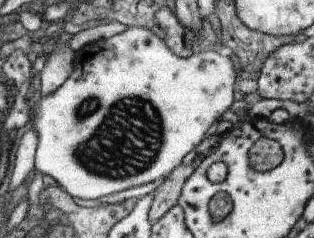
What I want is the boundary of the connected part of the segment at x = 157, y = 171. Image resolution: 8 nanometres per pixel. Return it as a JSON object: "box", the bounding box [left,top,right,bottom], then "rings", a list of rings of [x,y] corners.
{"box":[32,27,235,201],"rings":[[[132,27],[122,32],[120,35],[94,42],[93,44],[84,46],[75,57],[73,62],[74,69],[71,71],[69,78],[61,84],[61,86],[51,94],[43,97],[35,104],[32,104],[32,120],[33,126],[38,134],[38,145],[34,156],[34,168],[38,172],[48,174],[54,178],[59,187],[70,194],[72,198],[82,198],[84,201],[92,201],[93,199],[103,198],[108,194],[115,194],[133,186],[141,186],[141,184],[149,184],[159,178],[165,178],[173,169],[176,169],[183,158],[197,147],[197,145],[205,138],[207,130],[213,122],[219,121],[219,118],[229,110],[229,107],[235,100],[235,68],[228,53],[219,48],[217,52],[207,51],[191,55],[187,58],[178,57],[165,44],[165,41],[159,36],[155,36],[149,29],[142,27]]]}

